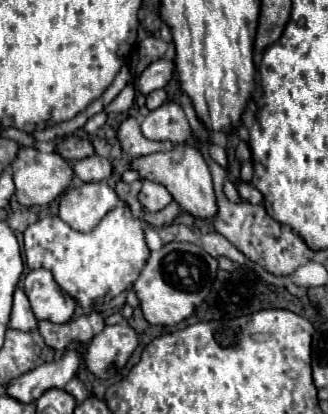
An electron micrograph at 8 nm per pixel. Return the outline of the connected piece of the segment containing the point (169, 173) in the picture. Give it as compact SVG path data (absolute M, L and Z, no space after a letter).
M193 142L173 144L173 148L169 152L155 152L149 156L135 158L131 166L139 172L141 178L151 178L151 180L163 184L173 194L173 200L187 214L191 214L195 218L213 218L215 216L217 202L215 202L215 194L213 194L211 174L209 174L205 158L201 156L199 148Z

